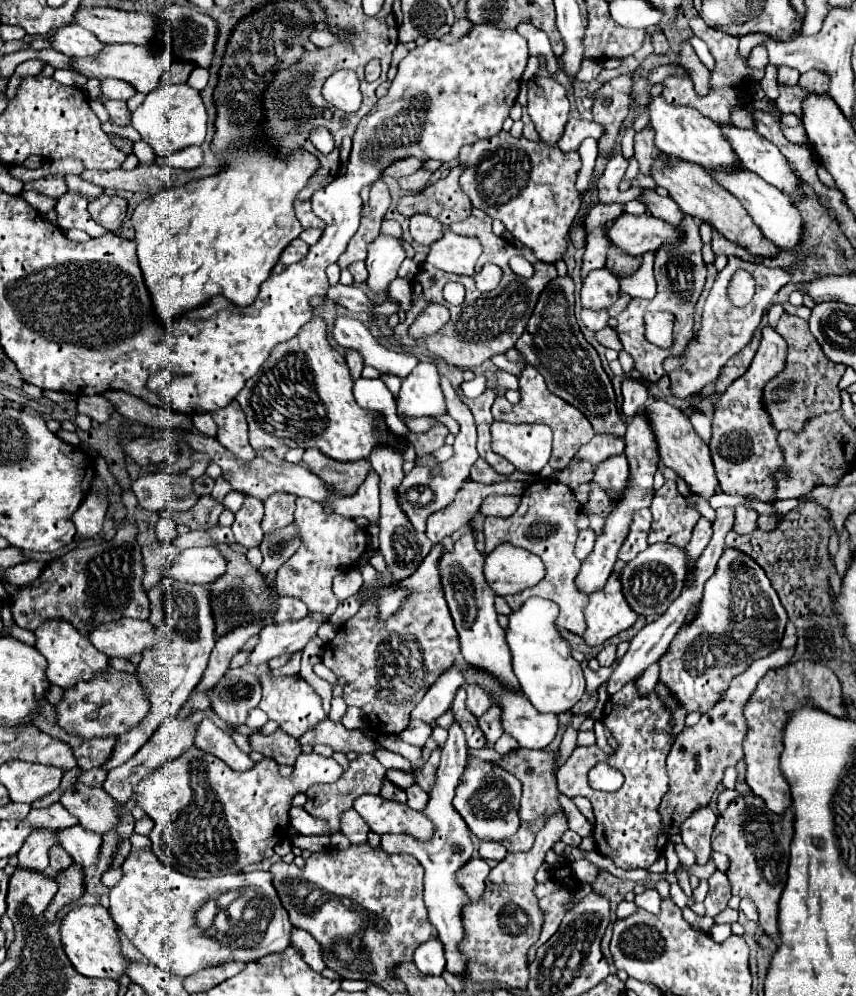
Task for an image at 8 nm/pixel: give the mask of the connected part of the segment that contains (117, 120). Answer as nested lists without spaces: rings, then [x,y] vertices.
[[[107,101],[107,103],[105,103],[105,109],[109,111],[111,123],[115,123],[115,125],[119,125],[119,127],[129,125],[129,121],[131,121],[131,111],[129,111],[127,103],[121,103],[121,101]]]

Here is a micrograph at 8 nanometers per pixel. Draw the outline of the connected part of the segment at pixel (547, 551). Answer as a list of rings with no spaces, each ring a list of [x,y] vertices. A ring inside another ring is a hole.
[[[541,481],[541,483],[529,483],[525,487],[519,509],[515,511],[513,517],[507,521],[501,521],[497,517],[487,517],[485,519],[485,553],[489,555],[497,545],[501,543],[511,543],[517,547],[523,547],[535,555],[539,555],[545,563],[545,577],[541,583],[535,587],[525,589],[523,593],[505,596],[505,600],[513,611],[519,609],[523,601],[529,597],[543,597],[559,605],[559,615],[555,619],[555,625],[561,629],[567,629],[575,635],[585,633],[585,619],[583,619],[583,609],[589,601],[583,593],[577,593],[575,587],[575,577],[579,573],[581,561],[575,557],[575,539],[577,539],[577,515],[581,511],[581,503],[575,499],[573,489],[569,489],[563,483],[557,481]]]

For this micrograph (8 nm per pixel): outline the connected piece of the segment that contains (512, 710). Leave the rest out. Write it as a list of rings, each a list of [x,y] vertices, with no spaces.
[[[467,667],[465,679],[481,681],[485,689],[493,689],[493,695],[501,697],[501,709],[503,717],[501,723],[505,725],[505,731],[511,733],[517,743],[525,749],[547,749],[547,745],[555,739],[559,721],[555,713],[541,713],[537,711],[529,699],[525,699],[521,693],[501,693],[489,677],[481,677],[481,673],[473,673],[473,669]]]

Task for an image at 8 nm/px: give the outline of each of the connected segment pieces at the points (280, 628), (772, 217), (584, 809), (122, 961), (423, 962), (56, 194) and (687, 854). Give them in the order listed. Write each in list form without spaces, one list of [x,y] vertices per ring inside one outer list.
[[[309,613],[299,621],[285,621],[285,623],[269,623],[259,633],[259,645],[251,653],[249,665],[263,665],[271,657],[279,657],[283,653],[301,651],[315,635],[317,629],[329,621],[325,613]]]
[[[741,169],[741,173],[711,173],[711,175],[713,179],[717,179],[717,183],[725,185],[725,189],[729,189],[729,193],[733,193],[741,201],[741,205],[745,205],[745,209],[749,211],[753,221],[759,225],[763,235],[769,241],[773,241],[779,249],[791,251],[801,243],[805,221],[801,219],[801,213],[795,209],[789,197],[785,197],[777,187],[769,185],[767,181],[759,179],[755,173],[747,169]]]
[[[573,797],[573,803],[575,803],[577,809],[587,817],[587,821],[593,825],[593,823],[595,823],[595,815],[593,815],[593,807],[591,807],[589,799],[585,799],[585,797]]]
[[[83,905],[73,909],[63,921],[61,921],[61,941],[63,949],[75,967],[77,973],[85,977],[107,977],[107,979],[121,979],[127,973],[129,961],[125,959],[121,951],[121,941],[117,935],[115,921],[111,919],[109,911],[101,905]]]
[[[431,939],[417,947],[415,965],[425,975],[441,975],[445,971],[445,955],[443,945],[437,939]]]
[[[49,175],[45,179],[37,179],[37,181],[29,181],[23,187],[25,191],[37,191],[41,195],[47,195],[51,199],[59,199],[63,193],[67,193],[67,185],[65,179],[61,175]]]
[[[677,843],[677,845],[675,845],[675,853],[677,853],[679,861],[681,861],[685,867],[691,867],[691,865],[695,863],[695,853],[689,851],[683,843]]]

